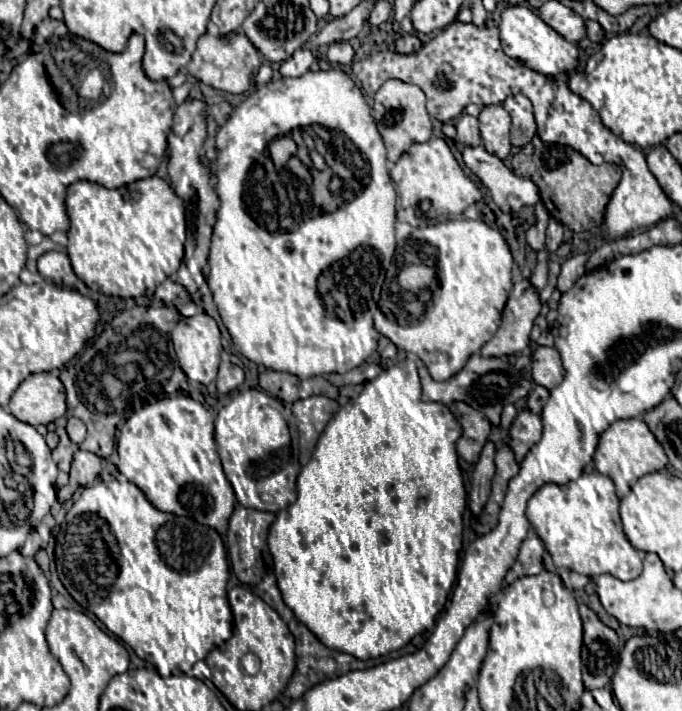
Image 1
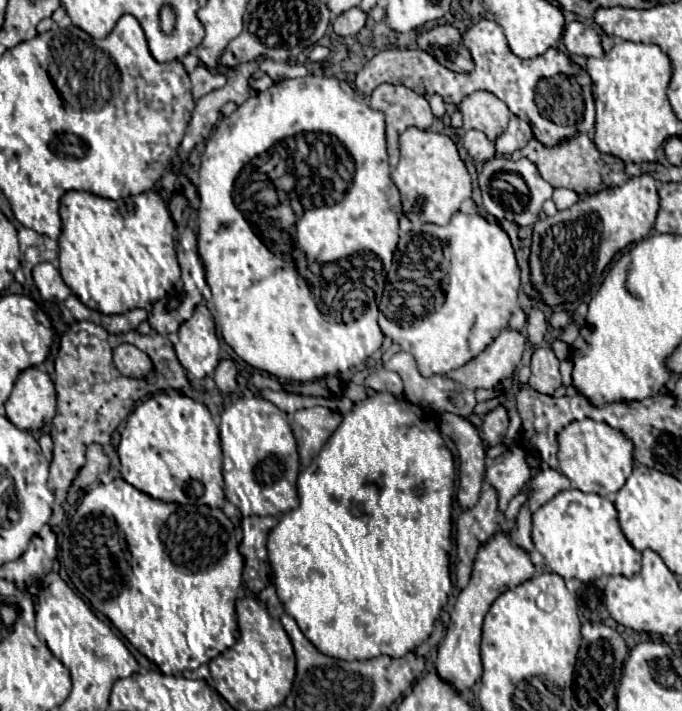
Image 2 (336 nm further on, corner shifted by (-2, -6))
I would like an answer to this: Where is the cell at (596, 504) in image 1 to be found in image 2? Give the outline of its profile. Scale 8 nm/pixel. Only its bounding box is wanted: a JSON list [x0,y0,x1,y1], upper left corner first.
[532,488,642,582]

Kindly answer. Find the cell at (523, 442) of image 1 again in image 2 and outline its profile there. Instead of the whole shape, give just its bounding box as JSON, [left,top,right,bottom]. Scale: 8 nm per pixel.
[486,446,532,512]

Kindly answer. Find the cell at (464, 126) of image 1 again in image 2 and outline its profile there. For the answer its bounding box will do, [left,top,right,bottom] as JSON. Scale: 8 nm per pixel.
[464,130,494,162]

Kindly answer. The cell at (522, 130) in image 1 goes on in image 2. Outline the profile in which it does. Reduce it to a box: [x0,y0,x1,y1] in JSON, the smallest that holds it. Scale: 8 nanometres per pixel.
[496,114,532,156]

